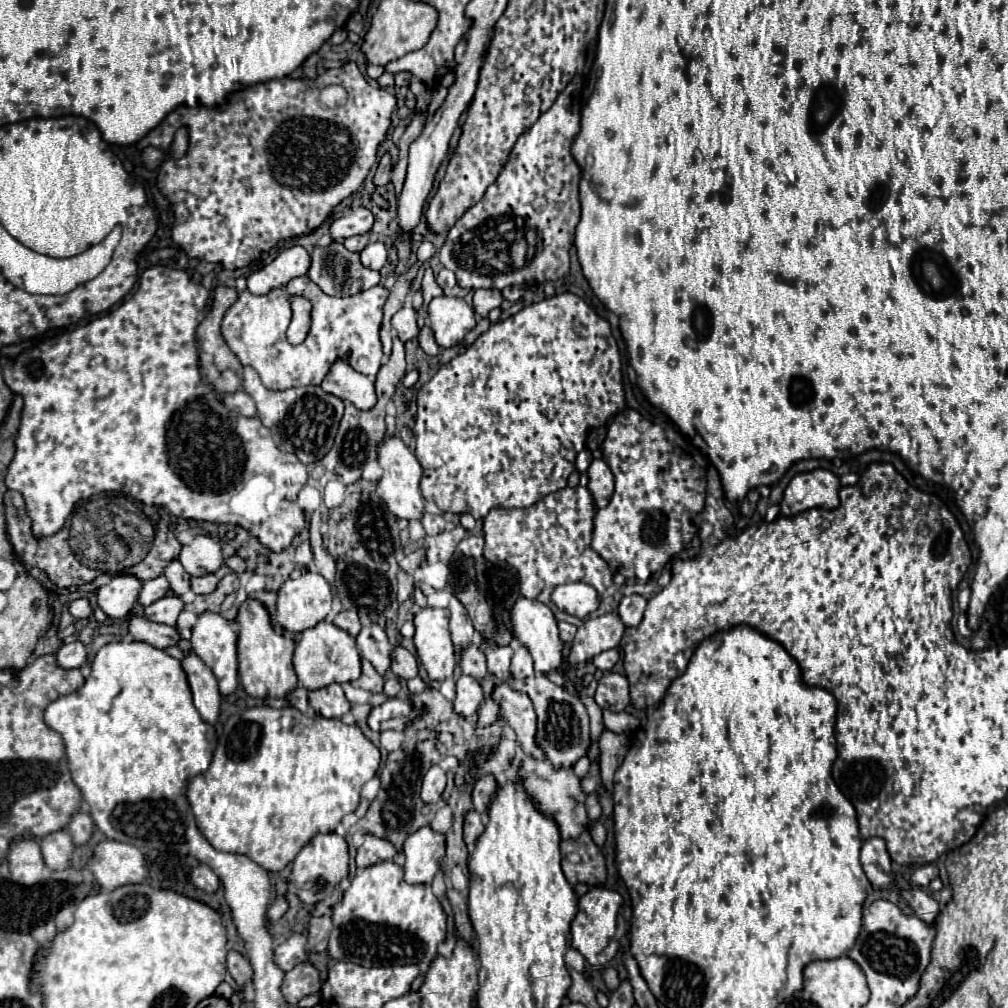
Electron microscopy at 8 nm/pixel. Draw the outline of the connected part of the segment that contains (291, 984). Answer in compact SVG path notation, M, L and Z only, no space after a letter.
M300 964L286 972L284 984L282 984L282 994L288 1004L300 1002L304 996L318 994L320 992L320 974L312 964Z

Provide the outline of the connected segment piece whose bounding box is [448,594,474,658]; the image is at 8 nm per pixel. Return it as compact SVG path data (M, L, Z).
M454 594L450 598L448 610L450 610L450 632L452 632L454 646L456 646L456 658L458 658L460 650L464 646L468 646L468 642L472 642L474 628L472 628L472 620L470 620L464 604Z

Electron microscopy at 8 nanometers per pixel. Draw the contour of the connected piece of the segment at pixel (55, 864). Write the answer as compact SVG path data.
M58 830L58 832L50 832L48 836L44 836L40 840L40 848L42 848L46 866L52 870L60 870L68 866L72 850L74 850L74 842L66 830Z

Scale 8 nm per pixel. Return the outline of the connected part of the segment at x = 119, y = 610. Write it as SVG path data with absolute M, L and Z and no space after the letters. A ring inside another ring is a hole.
M116 574L112 580L96 590L96 602L110 618L124 618L130 614L142 582L132 574Z

